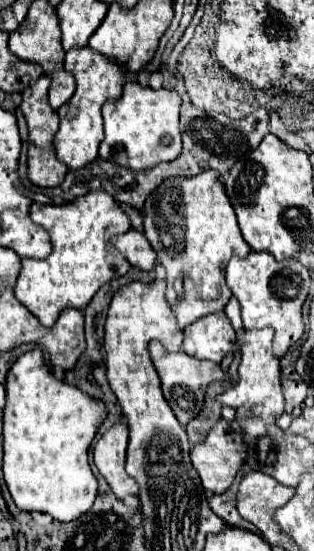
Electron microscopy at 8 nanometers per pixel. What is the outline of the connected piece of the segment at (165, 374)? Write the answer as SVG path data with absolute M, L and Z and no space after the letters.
M150 341L148 349L150 349L152 363L154 363L156 371L158 371L158 377L160 377L160 381L162 381L164 399L166 399L168 405L172 407L174 415L178 417L178 421L180 421L182 425L186 425L190 419L194 419L194 417L200 413L208 383L226 379L226 373L220 369L220 365L216 365L216 363L212 363L212 361L194 359L194 357L186 355L184 351L166 353L166 349L164 349L158 341Z

